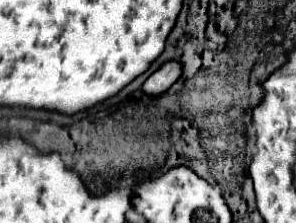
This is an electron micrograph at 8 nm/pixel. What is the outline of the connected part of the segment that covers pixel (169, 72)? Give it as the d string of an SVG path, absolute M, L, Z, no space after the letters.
M169 61L165 63L159 71L155 71L141 87L141 91L145 95L151 95L151 97L161 97L163 93L169 91L169 87L181 77L181 65L177 61Z

